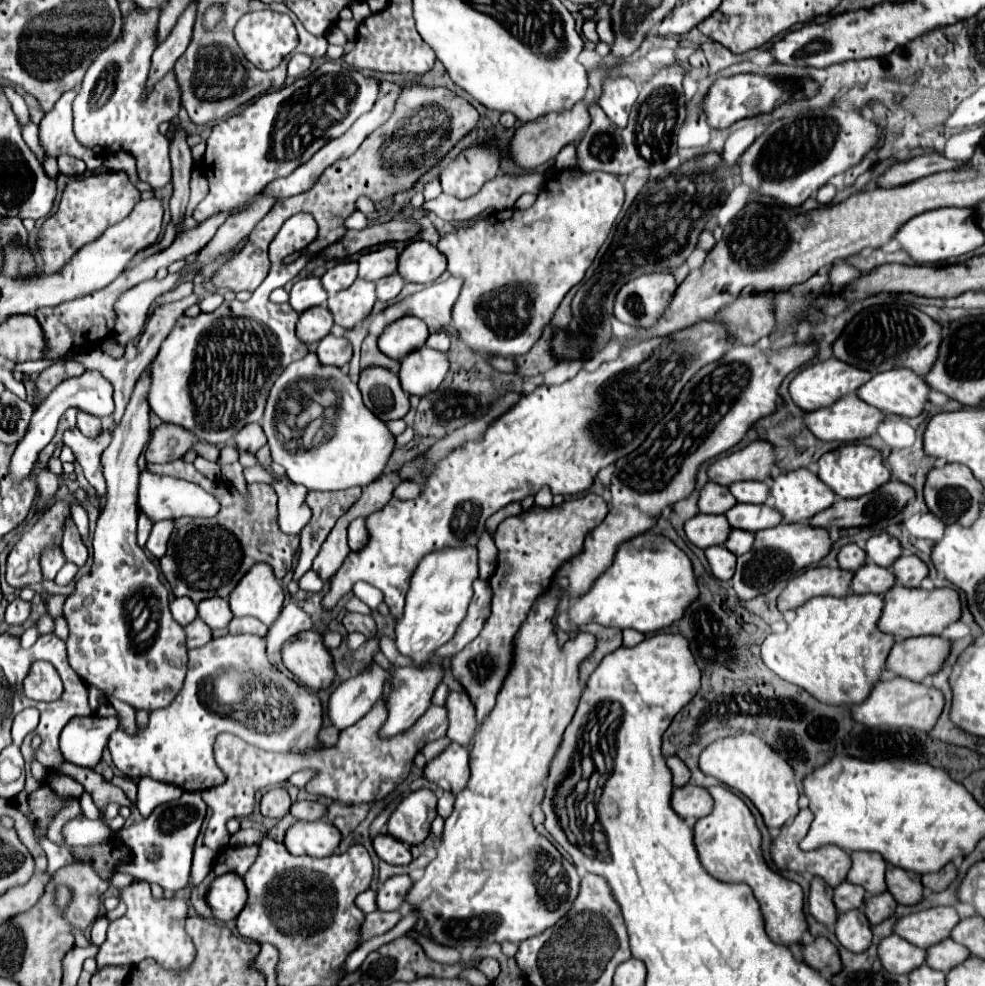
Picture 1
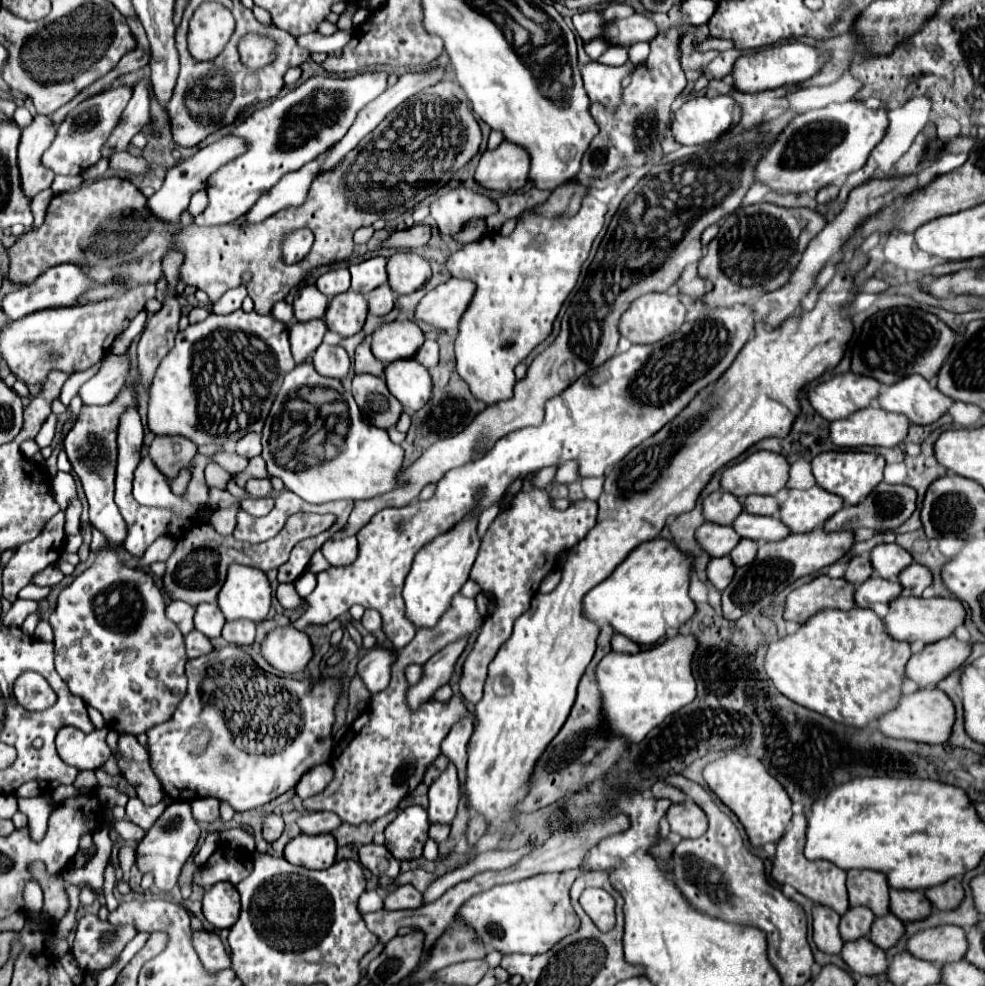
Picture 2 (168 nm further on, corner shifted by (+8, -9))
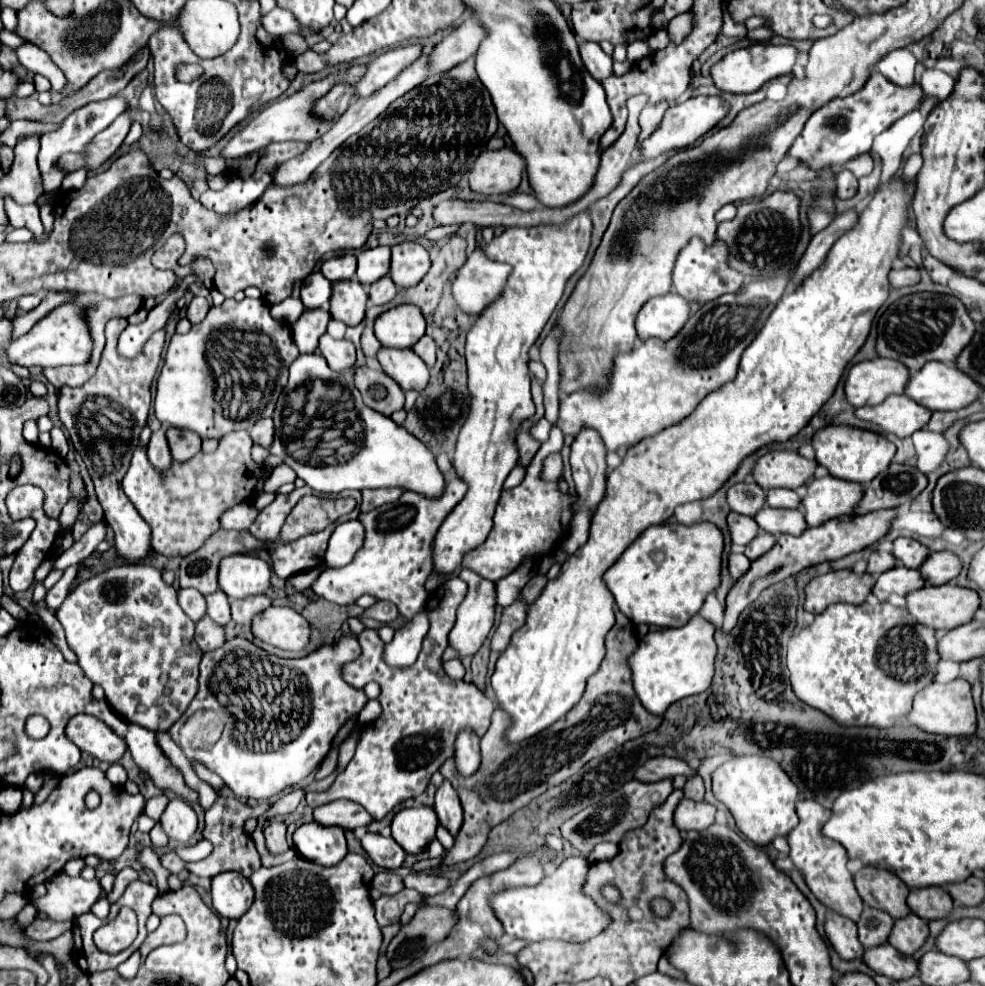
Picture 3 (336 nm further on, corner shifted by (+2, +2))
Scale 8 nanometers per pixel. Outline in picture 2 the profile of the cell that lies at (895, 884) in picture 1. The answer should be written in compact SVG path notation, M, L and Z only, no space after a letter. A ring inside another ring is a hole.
M890 890L890 912L902 922L926 920L932 912L932 904L918 890Z

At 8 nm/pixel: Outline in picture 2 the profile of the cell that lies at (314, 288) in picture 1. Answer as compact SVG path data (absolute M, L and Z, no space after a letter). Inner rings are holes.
M314 284L302 286L294 298L294 316L298 322L314 320L314 318L324 318L328 306L328 298L318 292Z

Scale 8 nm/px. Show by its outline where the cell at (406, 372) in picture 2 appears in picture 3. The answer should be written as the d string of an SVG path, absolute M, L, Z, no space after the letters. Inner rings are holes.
M380 349L376 357L384 369L404 391L424 391L430 379L428 365L412 349Z

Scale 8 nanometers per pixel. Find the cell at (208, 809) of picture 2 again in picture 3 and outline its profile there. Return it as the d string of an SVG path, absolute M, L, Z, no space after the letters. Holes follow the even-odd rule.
M218 795L218 799L214 801L214 805L206 811L206 827L204 827L204 837L208 841L212 841L214 851L206 859L202 859L198 863L184 863L182 859L168 859L168 853L166 853L162 857L162 865L170 873L180 873L182 869L188 869L190 873L194 873L198 877L214 877L214 875L224 873L224 871L238 871L244 877L250 877L250 873L254 873L260 867L260 855L258 855L258 851L254 847L254 841L244 831L244 821L248 817L260 817L266 809L268 809L268 805L250 807L250 805L242 805L234 797Z

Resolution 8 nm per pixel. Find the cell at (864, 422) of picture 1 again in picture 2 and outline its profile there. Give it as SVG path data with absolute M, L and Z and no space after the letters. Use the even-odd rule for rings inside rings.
M868 406L830 426L830 436L836 446L898 446L908 436L910 420L902 414L886 412L878 406Z

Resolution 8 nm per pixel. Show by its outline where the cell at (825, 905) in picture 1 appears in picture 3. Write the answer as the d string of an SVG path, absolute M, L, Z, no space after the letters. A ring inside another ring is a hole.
M834 913L830 919L826 919L824 931L826 931L830 945L836 949L836 953L842 959L862 957L864 947L860 945L858 937L856 937L856 923L852 923L848 917Z

